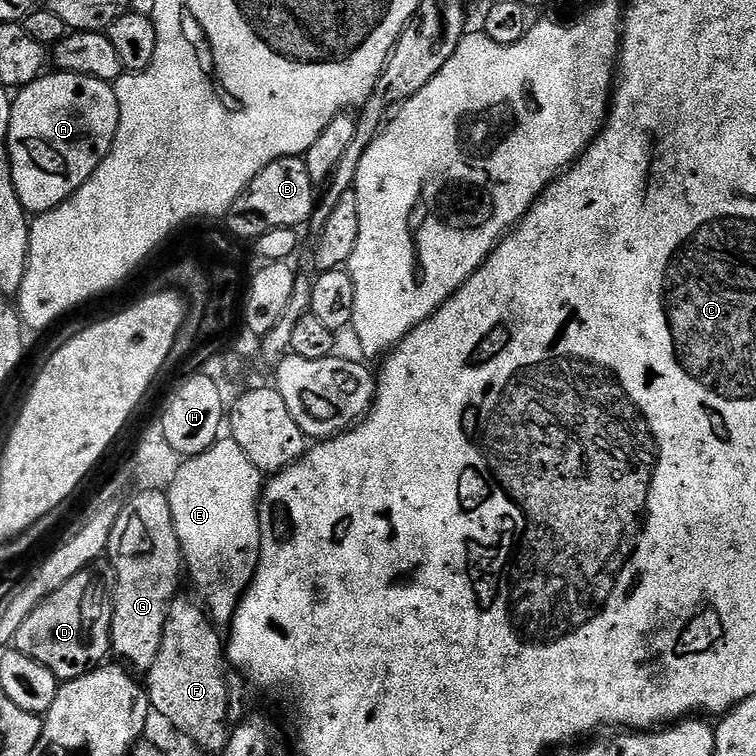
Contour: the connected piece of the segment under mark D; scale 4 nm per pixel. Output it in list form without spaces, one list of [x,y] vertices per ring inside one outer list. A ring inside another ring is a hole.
[[[95,567],[82,570],[66,582],[66,586],[58,586],[39,606],[22,622],[14,641],[15,651],[26,654],[26,658],[34,658],[34,662],[42,662],[46,670],[56,675],[57,680],[76,680],[82,674],[103,665],[109,659],[112,650],[112,589],[113,585],[96,572]]]

